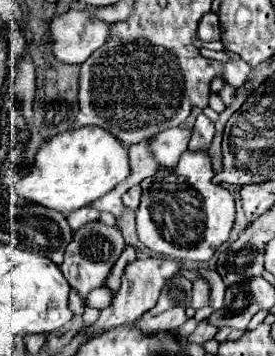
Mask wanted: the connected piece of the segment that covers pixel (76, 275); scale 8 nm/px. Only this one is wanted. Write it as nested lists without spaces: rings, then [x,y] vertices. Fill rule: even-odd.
[[[92,221],[74,233],[72,243],[66,247],[64,263],[60,265],[60,269],[66,277],[66,281],[80,293],[82,299],[86,299],[86,295],[92,289],[106,283],[106,277],[108,277],[110,269],[114,267],[114,263],[118,261],[124,247],[126,247],[126,243],[124,243],[124,237],[118,227],[108,227],[102,221]]]

